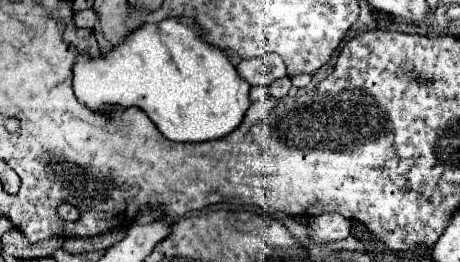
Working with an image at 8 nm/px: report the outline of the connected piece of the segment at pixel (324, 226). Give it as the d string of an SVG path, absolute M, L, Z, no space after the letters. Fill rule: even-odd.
M327 213L327 215L315 215L309 221L309 233L315 241L325 243L325 241L339 241L351 235L351 221L337 215L337 213Z

